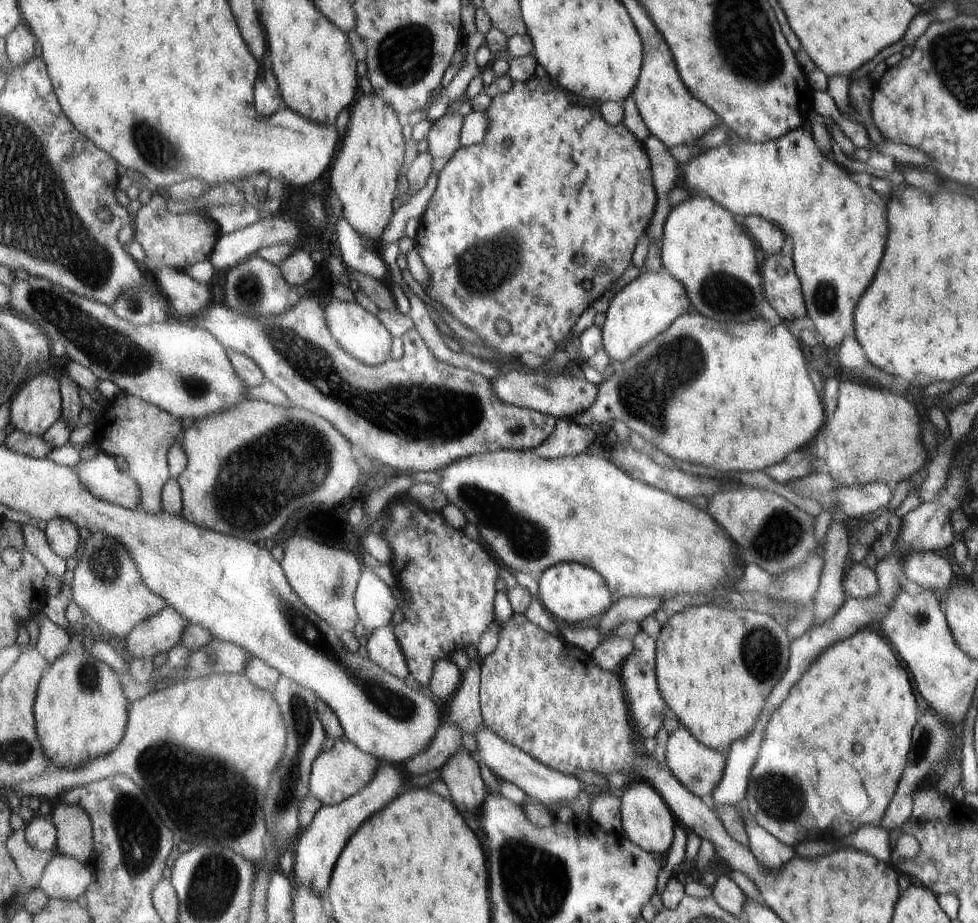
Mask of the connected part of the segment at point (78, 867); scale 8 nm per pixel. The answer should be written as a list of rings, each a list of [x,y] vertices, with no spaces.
[[[56,850],[53,861],[46,867],[40,887],[52,899],[83,900],[94,882],[90,867],[73,856]]]

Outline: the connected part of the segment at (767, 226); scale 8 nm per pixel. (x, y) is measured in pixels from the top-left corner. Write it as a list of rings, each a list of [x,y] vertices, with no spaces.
[[[748,215],[745,218],[745,227],[748,232],[758,241],[758,246],[765,252],[765,258],[782,254],[782,247],[786,242],[786,236],[774,228],[774,224],[760,220],[756,215]]]

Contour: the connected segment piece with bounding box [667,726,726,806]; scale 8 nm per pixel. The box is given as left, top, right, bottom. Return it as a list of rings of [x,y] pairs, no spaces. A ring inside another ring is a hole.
[[[686,726],[671,734],[667,746],[667,764],[674,775],[689,789],[692,790],[706,805],[712,806],[714,788],[719,786],[724,771],[724,754],[708,748],[694,736]]]

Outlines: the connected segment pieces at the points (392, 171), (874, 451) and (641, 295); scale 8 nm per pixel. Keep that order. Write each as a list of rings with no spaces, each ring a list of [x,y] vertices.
[[[361,93],[352,106],[351,122],[331,174],[333,190],[341,198],[345,216],[362,236],[382,242],[384,231],[390,226],[394,200],[400,193],[398,178],[407,164],[407,142],[404,138],[405,123],[399,112],[378,93]]]
[[[840,381],[837,408],[828,421],[820,442],[825,448],[824,468],[834,479],[834,489],[868,483],[903,484],[930,460],[920,440],[922,420],[906,396],[876,385]]]
[[[644,269],[641,276],[623,288],[611,302],[607,313],[605,352],[617,363],[625,363],[653,340],[668,332],[677,320],[690,312],[693,302],[688,289],[668,269],[654,273]]]

